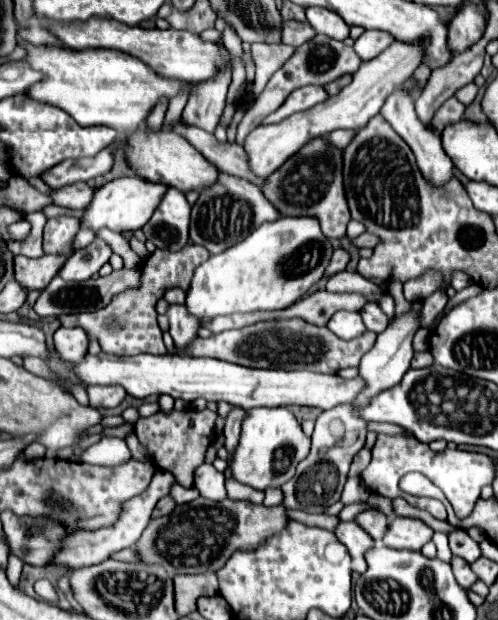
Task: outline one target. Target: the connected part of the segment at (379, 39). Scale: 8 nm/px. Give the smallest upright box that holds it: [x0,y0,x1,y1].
[354,30,392,60]

